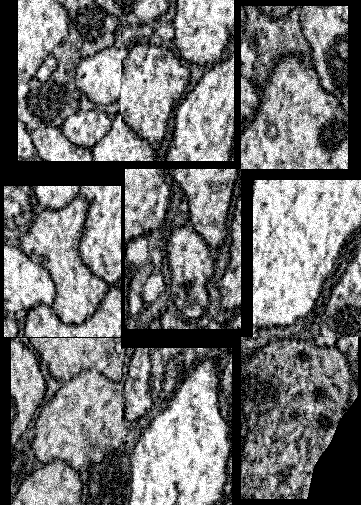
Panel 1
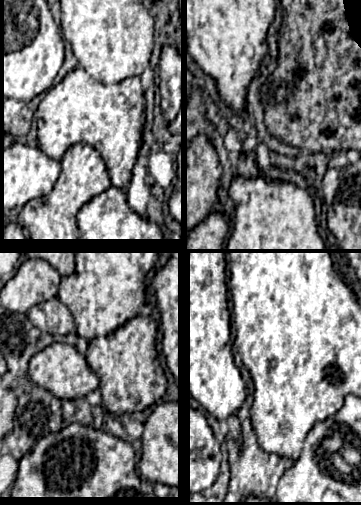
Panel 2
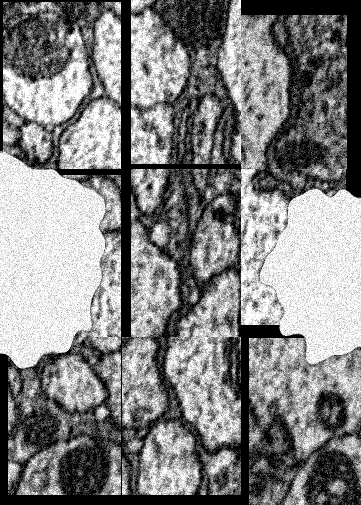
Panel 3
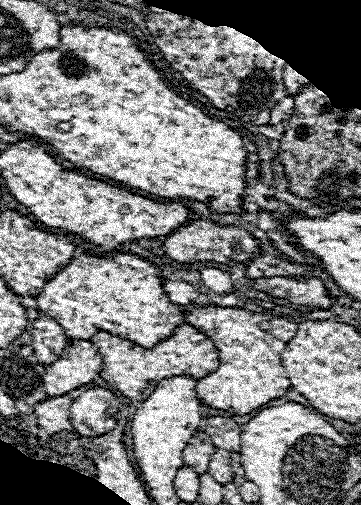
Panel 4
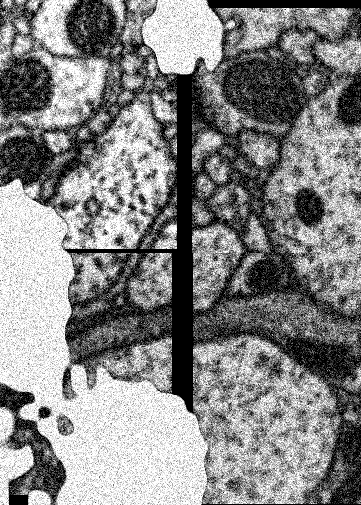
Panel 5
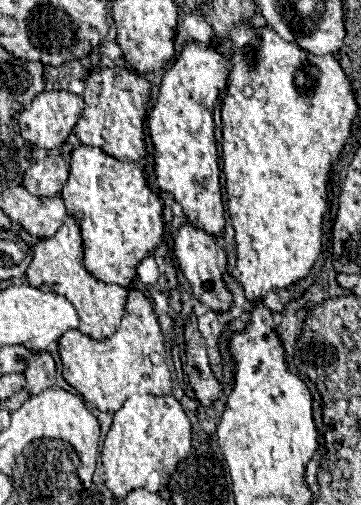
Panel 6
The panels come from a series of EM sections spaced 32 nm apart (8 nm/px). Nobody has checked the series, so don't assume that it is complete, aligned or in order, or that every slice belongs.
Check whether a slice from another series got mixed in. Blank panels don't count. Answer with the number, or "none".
5

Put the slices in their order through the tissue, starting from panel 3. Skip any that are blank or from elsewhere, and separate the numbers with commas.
3, 6, 1, 4, 2

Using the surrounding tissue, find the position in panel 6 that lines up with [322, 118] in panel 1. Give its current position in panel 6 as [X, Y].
[291, 64]

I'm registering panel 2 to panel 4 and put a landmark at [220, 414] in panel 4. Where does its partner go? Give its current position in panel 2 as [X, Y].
[31, 125]

